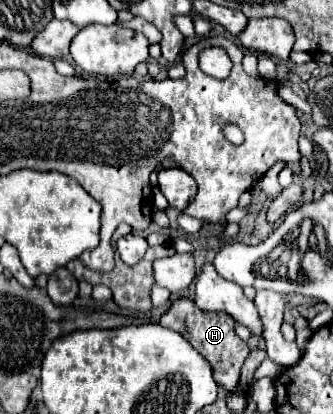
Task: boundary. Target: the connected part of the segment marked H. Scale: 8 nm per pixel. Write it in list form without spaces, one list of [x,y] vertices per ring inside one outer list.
[[[181,298],[181,300],[175,300],[171,310],[159,318],[159,324],[167,326],[175,332],[189,332],[187,338],[189,338],[191,346],[209,360],[215,382],[225,390],[237,388],[241,366],[243,366],[245,358],[249,356],[249,346],[235,334],[235,320],[231,320],[231,316],[227,316],[223,312],[203,312],[191,300]]]

